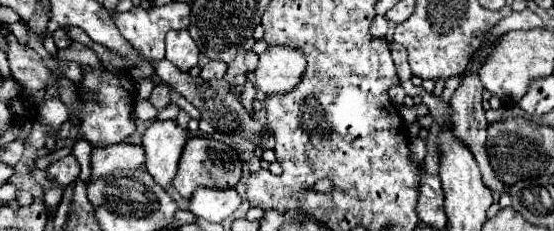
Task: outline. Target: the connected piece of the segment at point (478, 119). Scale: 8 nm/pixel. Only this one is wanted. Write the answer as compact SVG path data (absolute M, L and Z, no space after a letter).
M475 52L475 56L471 56L469 58L469 66L467 66L467 72L463 74L463 78L461 78L461 84L459 84L459 88L455 90L455 94L453 94L453 98L451 98L451 108L453 108L453 134L461 140L461 142L465 142L467 146L469 146L469 150L473 152L473 156L475 156L475 160L477 160L477 164L479 164L479 168L481 168L481 174L483 174L483 180L485 180L485 184L493 190L493 192L505 192L505 186L497 180L497 176L495 176L495 172L493 172L493 168L491 168L491 164L489 164L489 158L487 158L487 150L485 150L485 136L487 136L487 118L485 118L485 110L483 110L483 106L481 106L481 94L483 94L483 84L481 84L481 80L479 80L479 76L477 76L477 70L481 68L481 64L477 64L475 62L477 60L477 52Z

